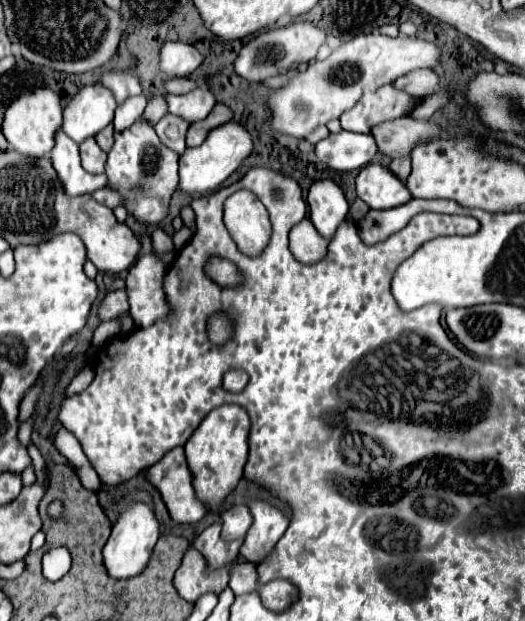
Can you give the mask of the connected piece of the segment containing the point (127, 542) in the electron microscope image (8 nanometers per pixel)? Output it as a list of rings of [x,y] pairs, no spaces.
[[[130,503],[126,507],[126,511],[120,515],[118,523],[112,527],[112,535],[102,551],[104,567],[106,567],[108,575],[112,579],[120,579],[120,581],[140,575],[140,571],[144,571],[144,567],[150,559],[150,553],[152,553],[158,537],[160,537],[160,531],[158,531],[158,521],[156,521],[154,511],[146,503]]]

